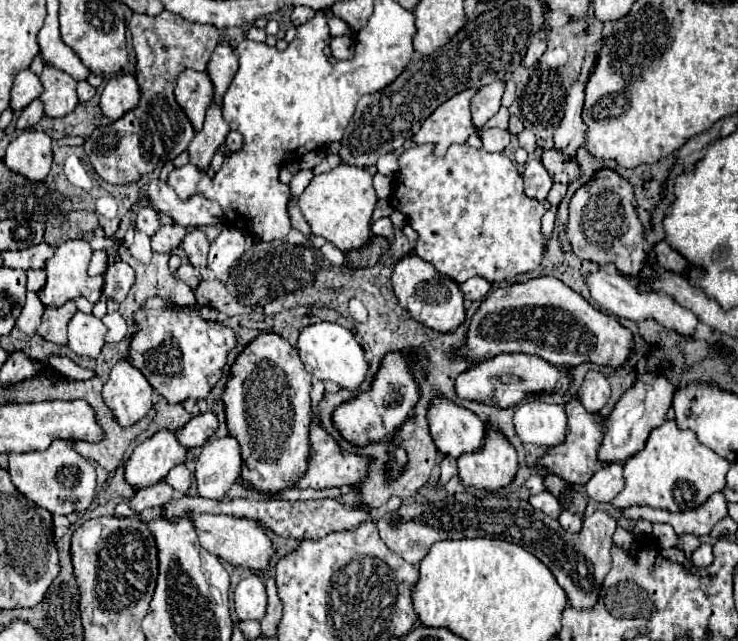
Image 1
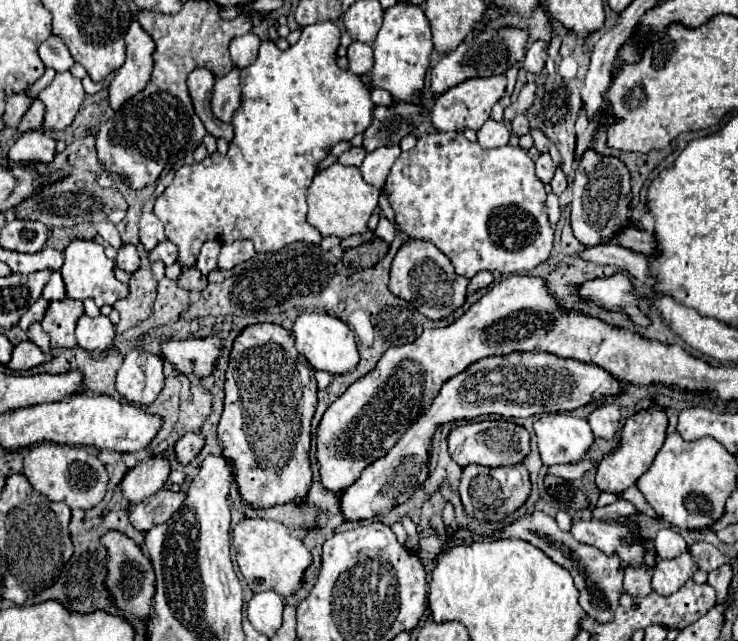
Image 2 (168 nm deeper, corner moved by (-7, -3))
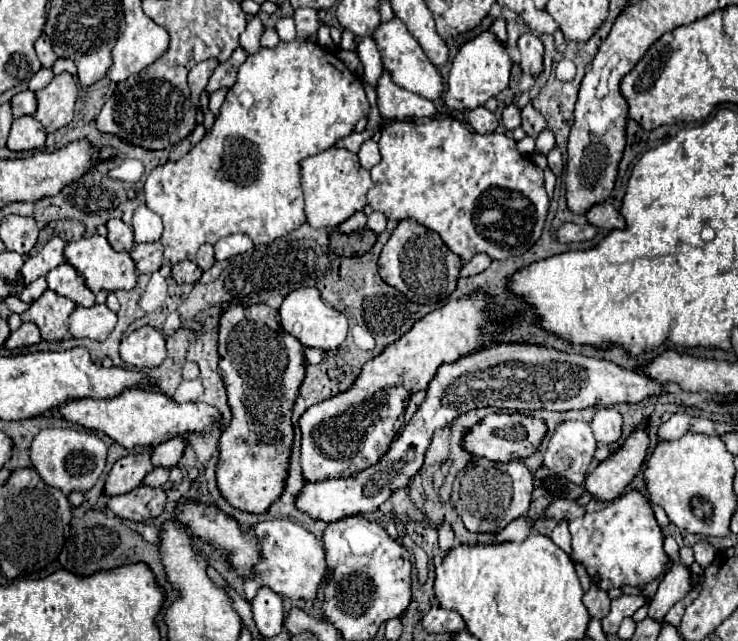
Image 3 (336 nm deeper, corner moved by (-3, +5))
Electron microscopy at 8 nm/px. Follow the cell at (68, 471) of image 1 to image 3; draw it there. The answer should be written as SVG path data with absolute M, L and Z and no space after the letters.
M47 428L41 430L31 444L31 464L39 472L41 480L47 486L55 486L65 494L71 492L89 492L97 478L101 476L107 460L107 446L101 438L87 430L73 430L73 428Z

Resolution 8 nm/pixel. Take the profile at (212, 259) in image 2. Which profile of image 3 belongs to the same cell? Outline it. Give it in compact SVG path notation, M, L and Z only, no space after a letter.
M203 244L197 252L197 266L201 270L209 270L213 264L215 264L215 258L213 258L213 246L211 244Z

